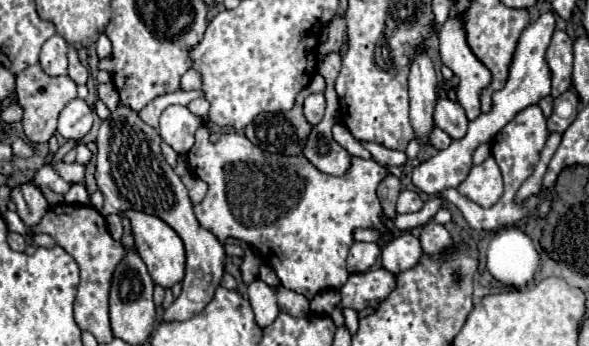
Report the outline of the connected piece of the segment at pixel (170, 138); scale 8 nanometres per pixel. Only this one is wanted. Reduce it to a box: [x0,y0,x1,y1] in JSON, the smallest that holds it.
[159,106,199,156]

